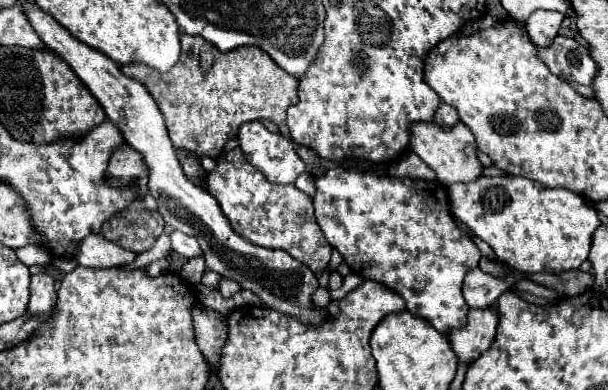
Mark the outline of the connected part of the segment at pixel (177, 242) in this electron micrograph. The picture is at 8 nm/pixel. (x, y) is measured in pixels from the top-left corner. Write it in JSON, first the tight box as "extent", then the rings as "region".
{"extent":[169,231,201,259],"region":[[[171,231],[169,237],[171,237],[173,249],[175,249],[179,255],[183,255],[183,257],[187,257],[187,259],[201,255],[201,247],[199,247],[199,243],[197,243],[195,237],[185,235],[185,233],[181,233],[181,231]]]}

